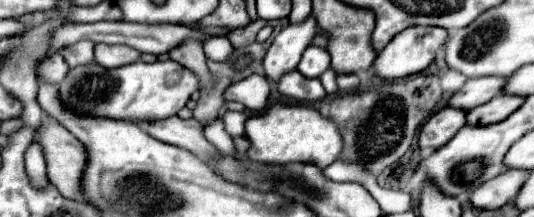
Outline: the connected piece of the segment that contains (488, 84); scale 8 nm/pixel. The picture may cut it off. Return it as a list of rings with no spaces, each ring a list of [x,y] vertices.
[[[502,76],[472,78],[450,98],[450,106],[472,110],[472,108],[476,108],[480,104],[486,104],[488,100],[492,100],[494,96],[500,94],[506,80],[508,78],[502,78]]]

